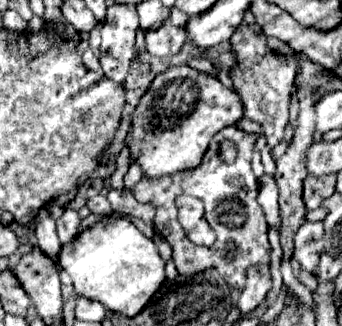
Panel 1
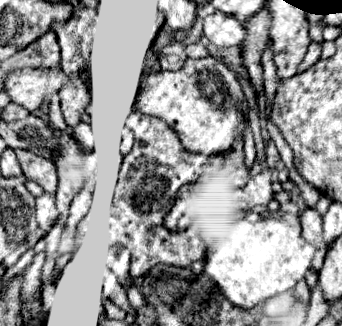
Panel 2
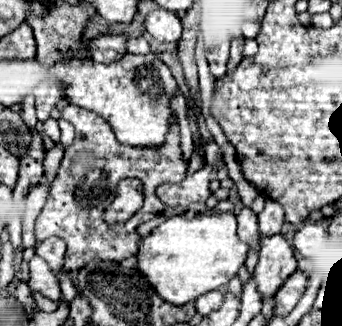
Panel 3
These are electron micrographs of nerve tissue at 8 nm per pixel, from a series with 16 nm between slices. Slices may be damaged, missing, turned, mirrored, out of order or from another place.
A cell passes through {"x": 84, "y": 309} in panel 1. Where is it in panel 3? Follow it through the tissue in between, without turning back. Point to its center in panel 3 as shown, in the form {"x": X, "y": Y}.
{"x": 211, "y": 301}

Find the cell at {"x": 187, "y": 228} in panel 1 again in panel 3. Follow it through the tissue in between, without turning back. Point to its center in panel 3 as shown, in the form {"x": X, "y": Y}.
{"x": 127, "y": 200}

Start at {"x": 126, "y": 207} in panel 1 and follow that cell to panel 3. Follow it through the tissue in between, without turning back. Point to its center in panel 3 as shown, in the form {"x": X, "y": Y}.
{"x": 194, "y": 188}

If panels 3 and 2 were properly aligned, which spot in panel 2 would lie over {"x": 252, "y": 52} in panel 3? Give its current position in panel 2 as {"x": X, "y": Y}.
{"x": 328, "y": 56}

